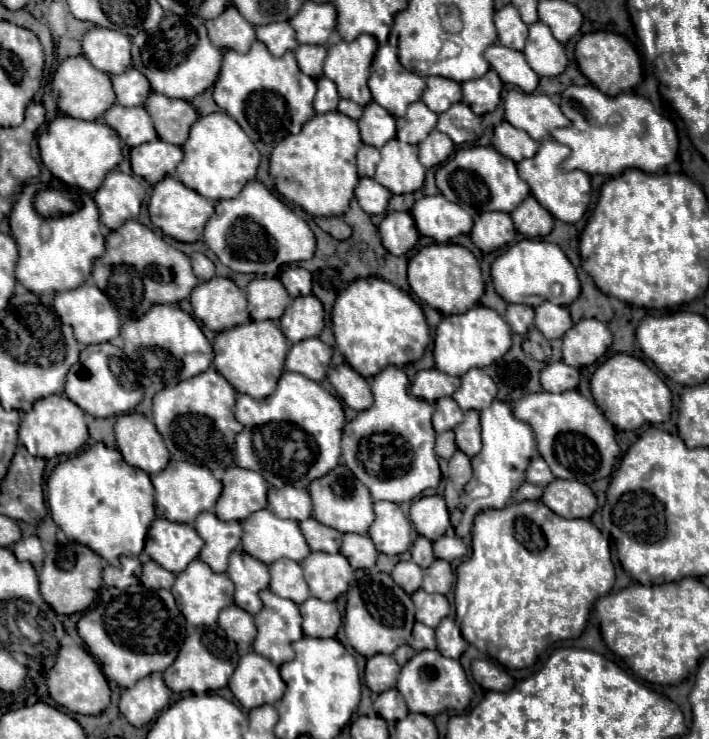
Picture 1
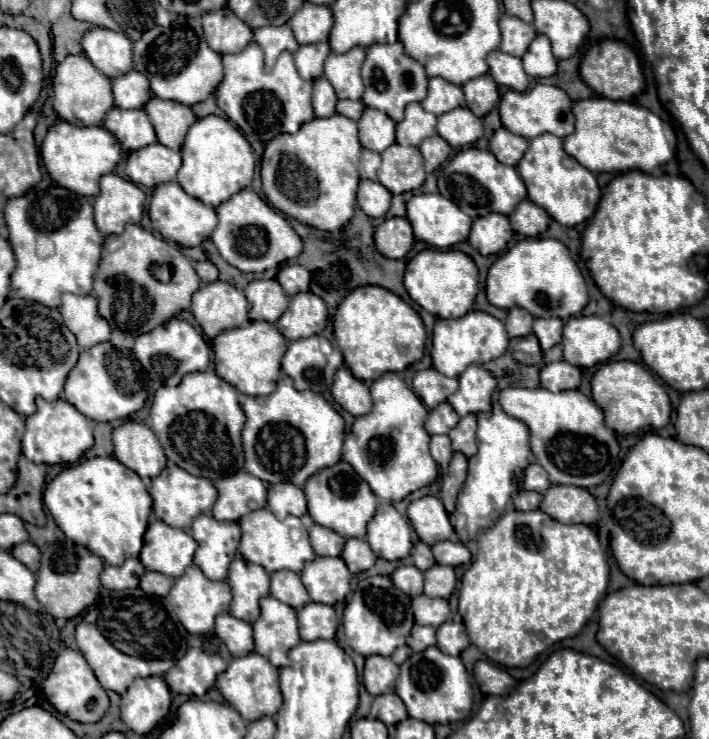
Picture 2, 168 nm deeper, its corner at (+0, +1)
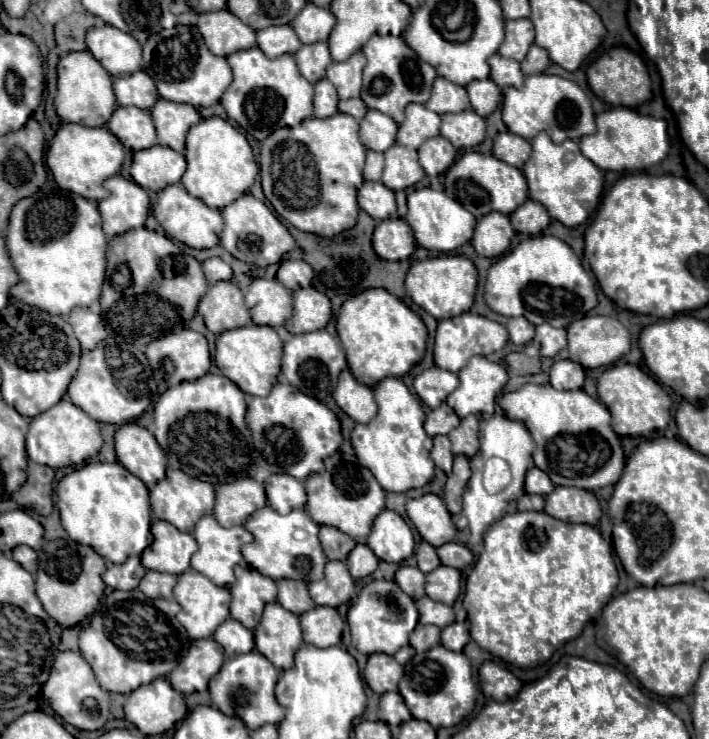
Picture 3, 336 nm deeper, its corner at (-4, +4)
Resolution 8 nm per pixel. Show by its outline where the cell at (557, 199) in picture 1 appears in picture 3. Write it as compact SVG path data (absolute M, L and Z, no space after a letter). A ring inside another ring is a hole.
M544 132L532 140L532 156L524 164L522 172L530 186L530 198L540 202L548 210L550 218L560 220L564 226L578 226L586 222L596 210L604 190L602 170L594 166L592 160L584 158L576 140L554 144Z

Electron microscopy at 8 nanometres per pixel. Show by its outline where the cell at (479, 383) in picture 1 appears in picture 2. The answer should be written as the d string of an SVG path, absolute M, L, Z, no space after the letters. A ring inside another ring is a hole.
M470 365L458 377L458 391L452 393L452 397L448 397L448 403L460 417L468 413L488 411L494 389L496 389L496 377L480 365Z

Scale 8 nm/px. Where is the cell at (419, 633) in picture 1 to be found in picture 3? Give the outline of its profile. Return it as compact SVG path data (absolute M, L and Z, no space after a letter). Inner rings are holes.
M416 626L416 630L410 634L410 644L416 652L430 650L440 642L440 628L438 626Z

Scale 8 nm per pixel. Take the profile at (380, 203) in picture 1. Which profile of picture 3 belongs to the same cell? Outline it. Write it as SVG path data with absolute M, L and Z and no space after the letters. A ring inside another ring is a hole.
M364 182L358 190L358 204L376 220L384 220L396 214L394 192L388 190L382 182Z

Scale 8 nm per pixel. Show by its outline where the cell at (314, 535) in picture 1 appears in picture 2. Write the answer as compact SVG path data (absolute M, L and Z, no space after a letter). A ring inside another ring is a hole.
M314 523L310 527L310 543L318 557L338 557L344 549L346 539L342 535L338 535L336 531Z

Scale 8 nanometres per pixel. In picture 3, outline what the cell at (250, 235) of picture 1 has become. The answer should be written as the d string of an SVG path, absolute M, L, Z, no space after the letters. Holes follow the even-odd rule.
M250 192L240 196L236 202L222 208L224 230L220 234L220 246L224 246L234 258L266 268L274 262L280 262L284 254L296 248L296 242L288 228L276 218L276 214L260 200L256 200Z

